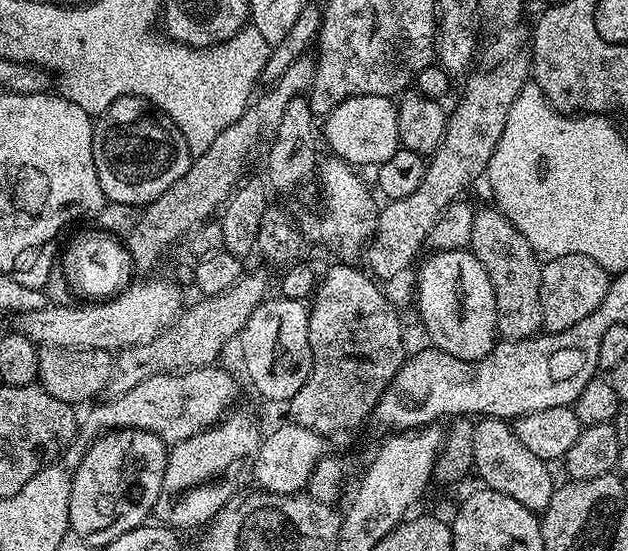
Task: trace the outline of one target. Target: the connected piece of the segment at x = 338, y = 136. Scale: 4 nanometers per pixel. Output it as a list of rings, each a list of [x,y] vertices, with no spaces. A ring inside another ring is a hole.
[[[363,95],[347,98],[327,114],[322,133],[337,158],[344,159],[355,167],[384,164],[400,148],[397,123],[397,104],[384,95]]]

